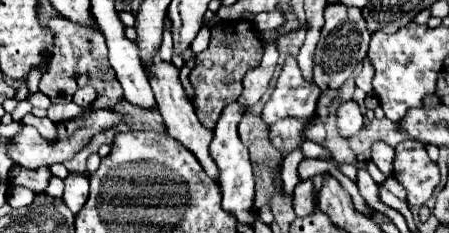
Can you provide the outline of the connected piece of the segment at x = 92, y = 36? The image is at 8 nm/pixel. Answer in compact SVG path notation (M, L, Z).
M65 16L49 18L47 26L53 32L53 48L51 48L49 68L39 82L39 90L47 94L53 104L67 104L71 102L79 86L91 84L99 92L97 102L93 102L93 108L113 108L115 102L123 98L123 90L113 74L113 68L109 66L103 34L93 26L83 26Z

